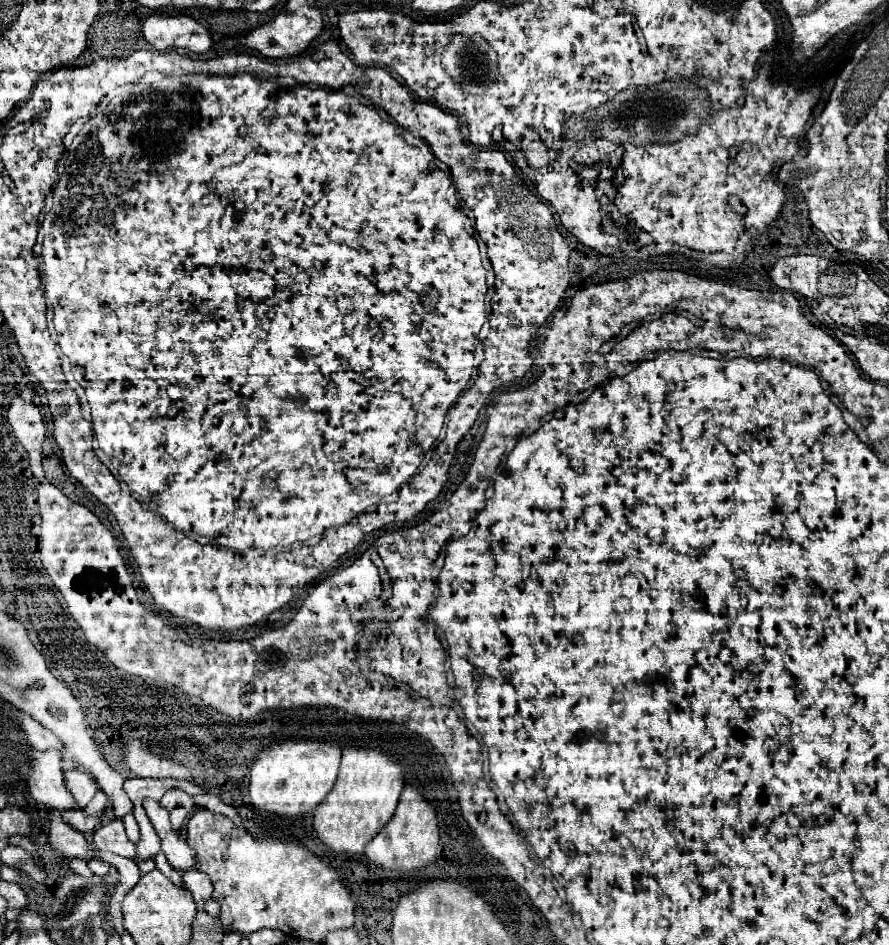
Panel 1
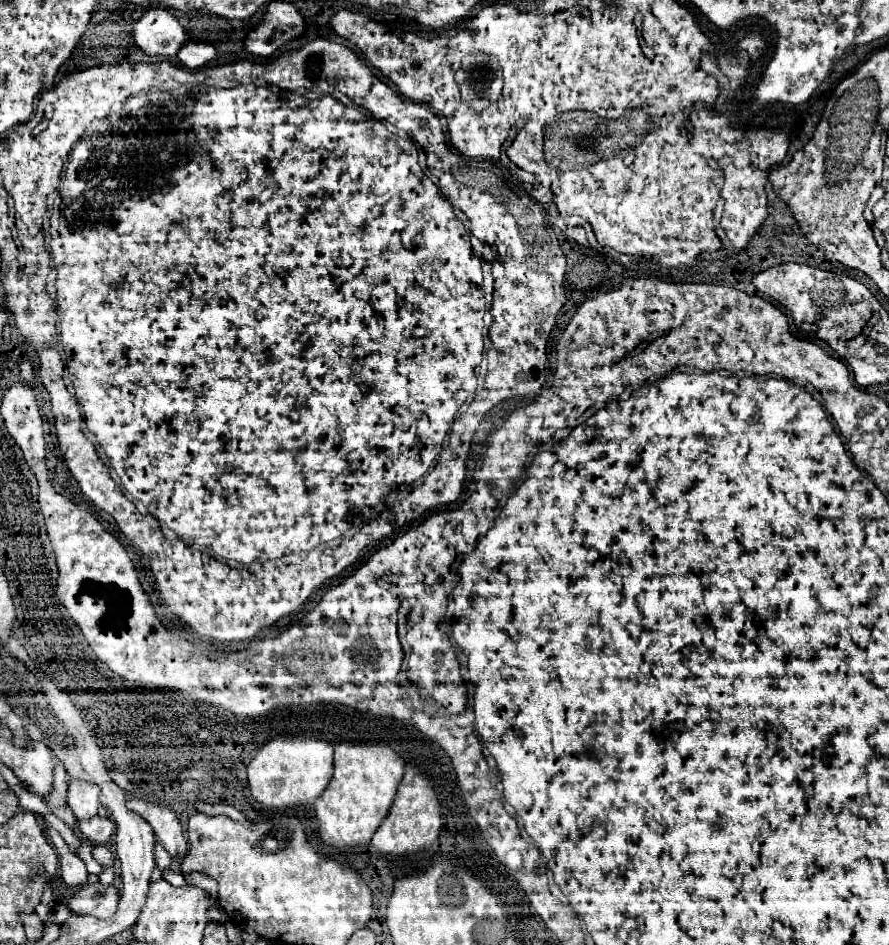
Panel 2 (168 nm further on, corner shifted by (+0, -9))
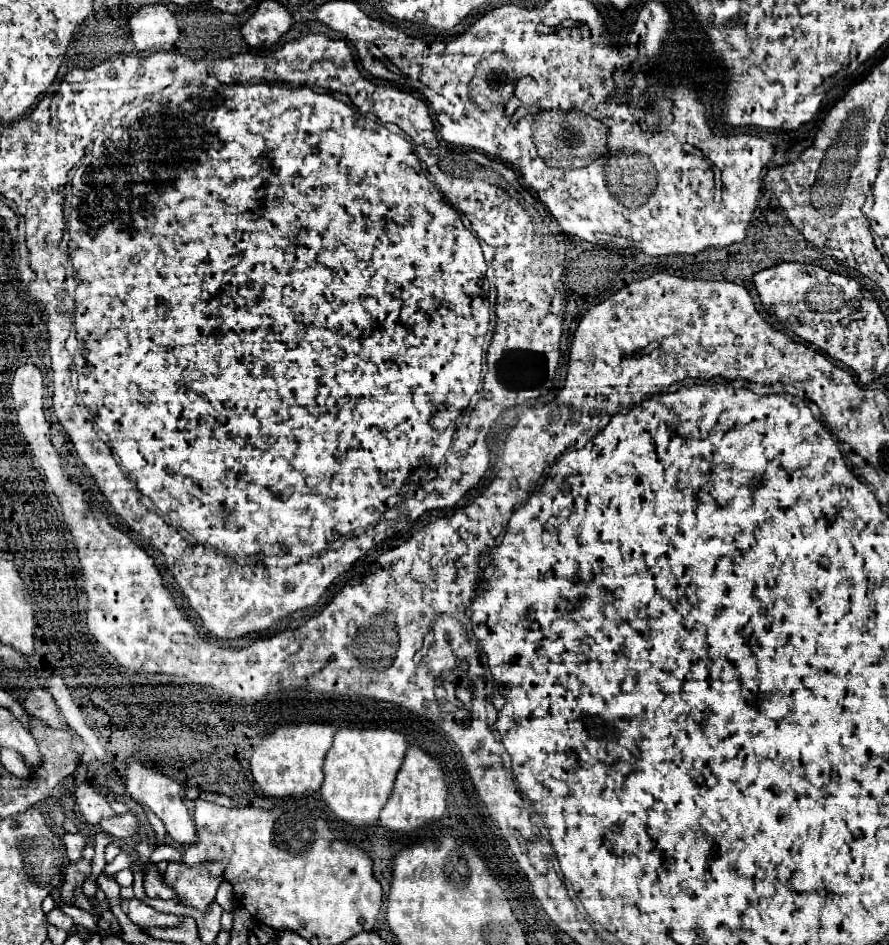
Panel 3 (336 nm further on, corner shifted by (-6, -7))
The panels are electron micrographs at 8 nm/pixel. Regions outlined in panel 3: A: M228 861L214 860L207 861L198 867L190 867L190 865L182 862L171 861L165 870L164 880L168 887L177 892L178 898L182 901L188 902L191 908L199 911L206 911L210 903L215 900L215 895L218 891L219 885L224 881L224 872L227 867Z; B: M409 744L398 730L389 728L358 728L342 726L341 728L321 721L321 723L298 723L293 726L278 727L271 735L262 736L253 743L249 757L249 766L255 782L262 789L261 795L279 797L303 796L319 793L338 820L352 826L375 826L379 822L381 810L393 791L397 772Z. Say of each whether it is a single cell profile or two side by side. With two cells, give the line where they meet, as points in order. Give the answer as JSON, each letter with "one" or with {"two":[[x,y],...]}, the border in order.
{"A":"one","B":{"two":[[340,728],[335,733],[332,743],[322,760],[323,780],[320,784],[319,792]]}}

